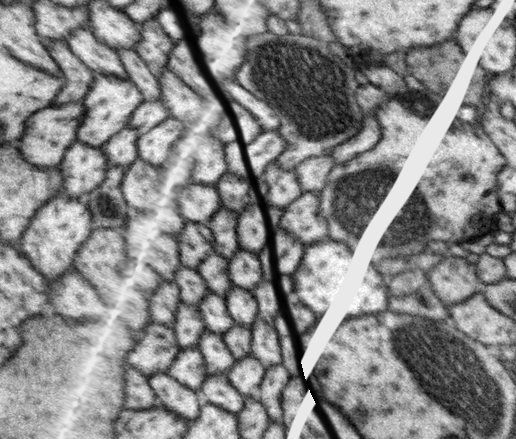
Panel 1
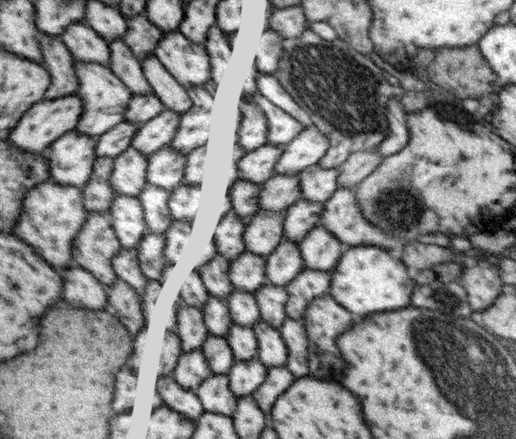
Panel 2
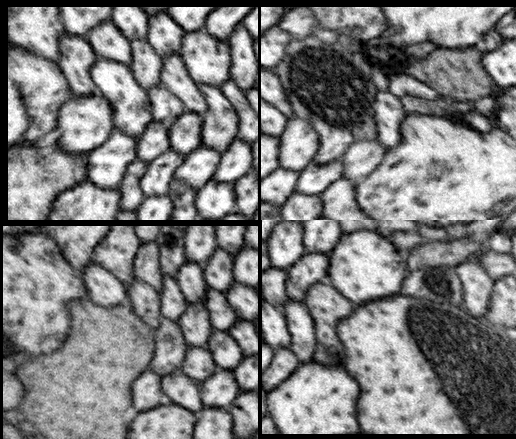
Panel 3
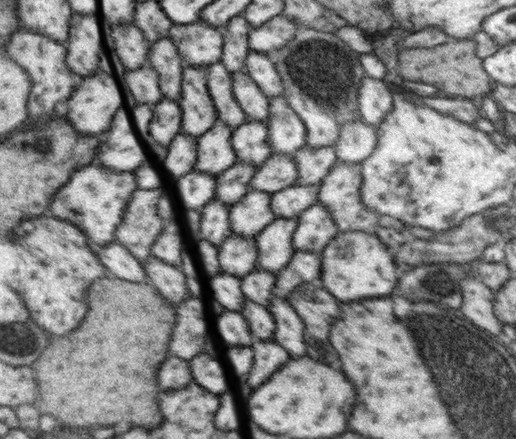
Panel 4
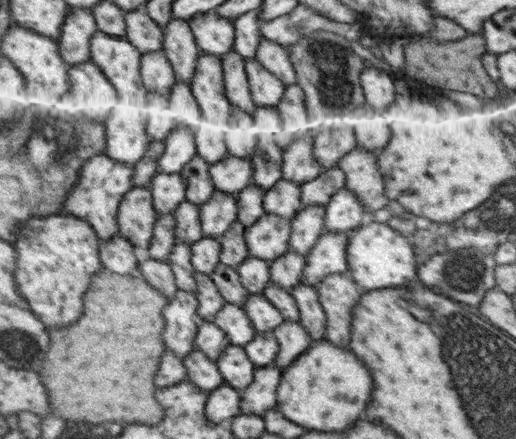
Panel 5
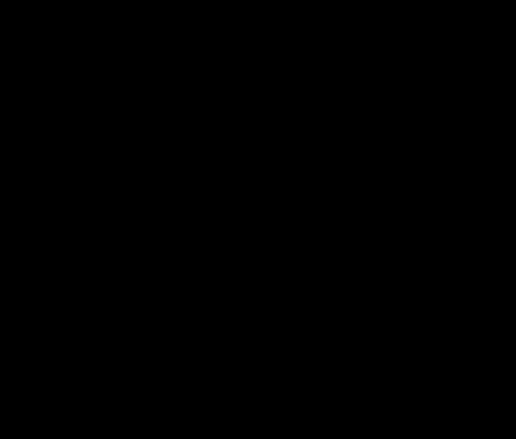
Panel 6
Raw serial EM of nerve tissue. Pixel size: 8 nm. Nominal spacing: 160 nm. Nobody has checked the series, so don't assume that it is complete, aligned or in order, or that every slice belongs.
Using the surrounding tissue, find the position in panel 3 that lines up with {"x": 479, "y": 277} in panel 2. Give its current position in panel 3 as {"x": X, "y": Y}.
{"x": 463, "y": 269}

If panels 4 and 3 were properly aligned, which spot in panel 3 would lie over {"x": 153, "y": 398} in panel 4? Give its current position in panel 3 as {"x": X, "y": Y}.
{"x": 139, "y": 408}

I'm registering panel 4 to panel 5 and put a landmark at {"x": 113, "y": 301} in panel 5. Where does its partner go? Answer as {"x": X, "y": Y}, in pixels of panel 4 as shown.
{"x": 125, "y": 297}

